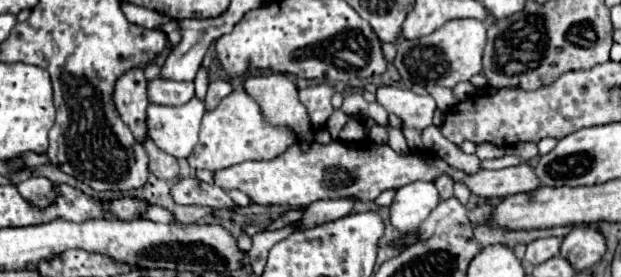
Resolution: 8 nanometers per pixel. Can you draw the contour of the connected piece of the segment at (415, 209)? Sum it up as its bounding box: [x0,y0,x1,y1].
[390,180,440,232]

